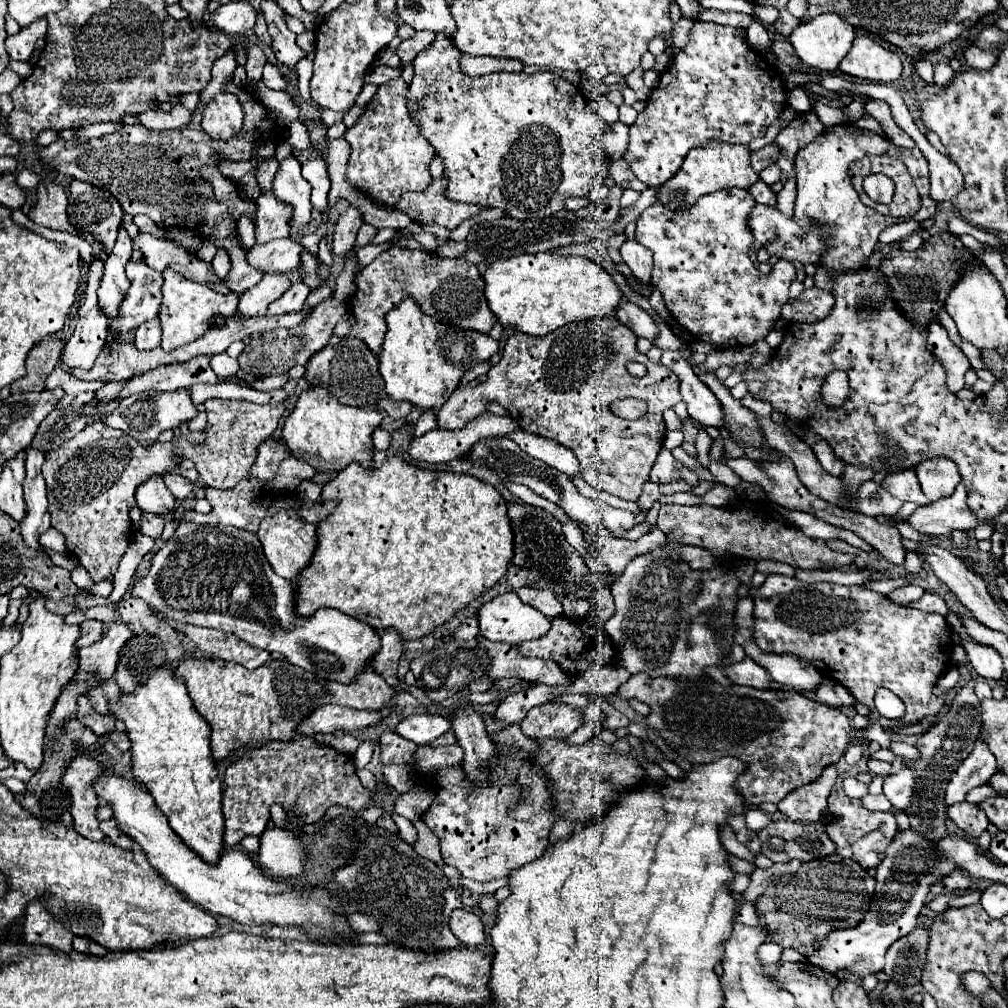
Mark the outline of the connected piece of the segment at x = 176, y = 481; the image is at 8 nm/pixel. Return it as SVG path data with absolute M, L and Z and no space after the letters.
M166 474L164 476L164 484L166 488L172 492L174 498L178 500L186 500L188 496L194 494L194 484L182 476L172 476L172 474Z

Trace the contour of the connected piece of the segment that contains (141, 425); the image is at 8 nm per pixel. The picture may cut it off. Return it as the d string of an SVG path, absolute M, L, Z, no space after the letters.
M174 390L174 392L142 392L142 394L134 394L128 396L124 400L120 400L118 408L106 416L106 422L110 428L118 428L134 438L138 438L138 442L142 446L152 446L154 442L158 442L160 432L164 430L176 430L180 428L184 422L192 420L198 414L196 406L190 400L188 390Z

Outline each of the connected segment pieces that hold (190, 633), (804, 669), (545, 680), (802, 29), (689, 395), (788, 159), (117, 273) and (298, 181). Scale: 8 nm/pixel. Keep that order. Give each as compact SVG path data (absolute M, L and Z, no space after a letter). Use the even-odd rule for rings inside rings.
M162 618L162 620L166 620L178 632L184 632L190 640L194 640L194 644L200 650L210 652L212 656L222 658L226 662L240 664L248 670L256 670L276 658L282 660L282 656L254 648L254 646L246 644L244 640L238 640L238 636L234 636L230 632L222 632L222 630L214 630L214 628L200 628L200 626L192 626L192 624L178 624L170 618Z
M744 642L744 650L748 658L754 658L754 662L782 686L794 690L814 690L820 684L818 670L812 664L806 664L806 660L798 660L798 656L766 654L754 642Z
M482 636L476 638L482 648L486 648L492 656L492 672L488 672L490 678L524 678L524 680L536 680L540 684L572 684L568 676L554 664L552 660L538 660L522 656L516 646L502 644L502 642L490 642Z
M820 14L804 24L800 24L790 34L790 44L796 50L796 56L810 68L816 68L820 72L834 72L840 64L840 60L848 54L854 40L854 28L842 20L838 14Z
M662 350L662 364L672 368L680 378L680 394L688 404L688 414L700 422L704 428L726 428L724 410L714 392L694 374L692 366L684 360L678 350Z
M804 112L776 136L776 144L780 146L778 166L782 168L782 172L786 174L792 172L796 152L806 144L810 144L810 140L814 140L814 136L818 136L822 130L824 130L824 124L816 118L816 114Z
M120 228L114 250L106 258L104 278L98 288L98 308L102 308L104 316L108 316L108 324L112 324L114 316L118 316L118 304L122 304L130 288L130 280L124 272L126 262L130 260L130 254L132 254L132 240L128 232Z
M290 154L280 162L280 168L274 178L274 194L282 202L290 204L294 208L294 218L292 218L292 234L300 232L308 222L312 214L312 204L310 204L310 184L302 178L300 174L300 160Z

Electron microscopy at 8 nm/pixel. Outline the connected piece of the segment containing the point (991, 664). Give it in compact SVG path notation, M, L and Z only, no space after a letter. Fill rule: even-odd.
M966 640L962 646L964 646L974 670L980 676L984 676L988 680L1000 680L1002 678L1002 674L1004 674L1002 658L998 656L998 652L994 652L994 648L980 646L974 640Z

